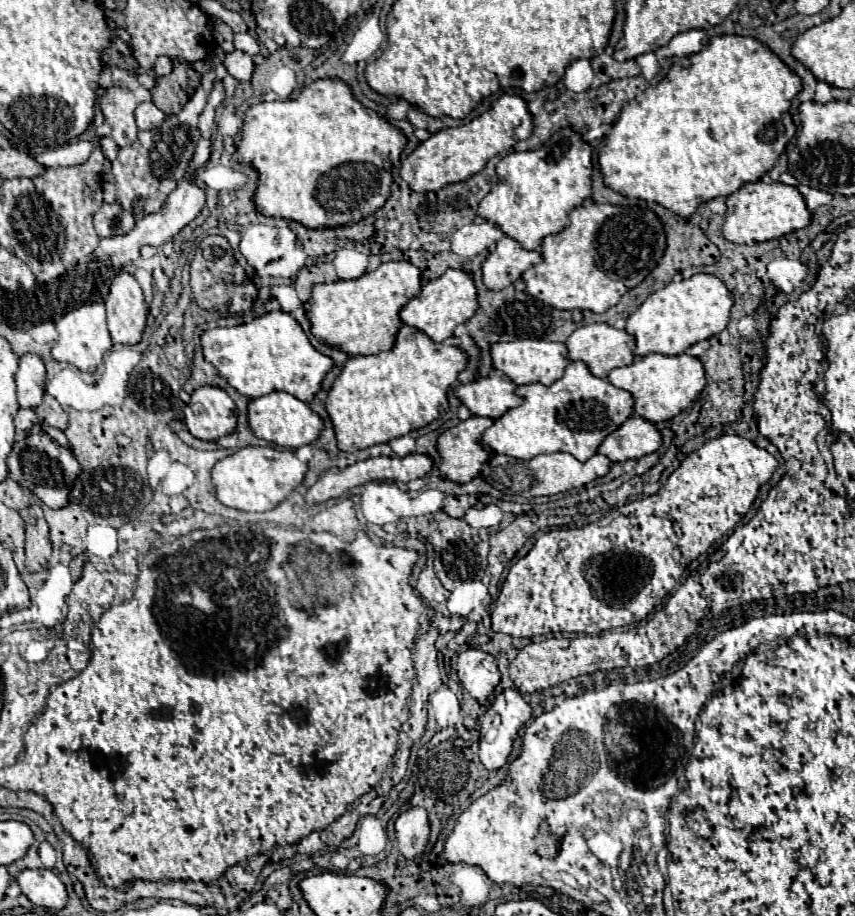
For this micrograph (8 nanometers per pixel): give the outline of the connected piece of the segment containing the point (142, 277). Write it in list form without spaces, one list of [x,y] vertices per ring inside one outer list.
[[[136,268],[136,278],[138,278],[138,282],[140,282],[140,286],[142,286],[142,290],[144,290],[144,298],[146,298],[146,302],[150,304],[150,298],[152,298],[152,274],[150,272],[146,272],[144,268]]]

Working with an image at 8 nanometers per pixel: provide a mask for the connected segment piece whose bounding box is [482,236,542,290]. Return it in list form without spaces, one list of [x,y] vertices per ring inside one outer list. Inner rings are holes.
[[[504,236],[482,262],[482,280],[488,290],[502,290],[516,282],[524,270],[532,268],[540,260],[542,258],[538,252],[522,250],[518,242]]]

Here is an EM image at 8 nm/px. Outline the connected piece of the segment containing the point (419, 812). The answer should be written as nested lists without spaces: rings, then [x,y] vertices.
[[[414,806],[398,816],[396,842],[398,842],[400,852],[408,860],[416,858],[424,850],[428,836],[430,836],[430,824],[428,824],[428,814],[424,808]]]

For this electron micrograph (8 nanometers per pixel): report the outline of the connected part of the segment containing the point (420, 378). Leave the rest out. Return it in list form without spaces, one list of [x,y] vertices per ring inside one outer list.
[[[402,326],[390,350],[372,356],[350,356],[326,396],[338,448],[356,452],[390,442],[436,420],[446,408],[446,392],[466,368],[466,354],[456,346],[432,342],[420,330]]]

